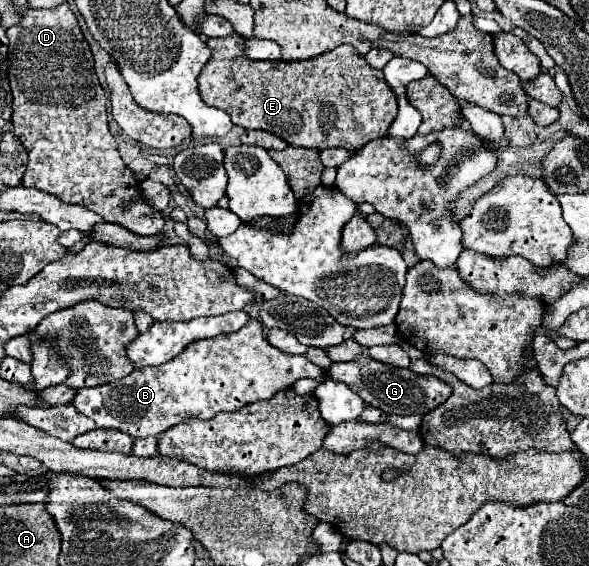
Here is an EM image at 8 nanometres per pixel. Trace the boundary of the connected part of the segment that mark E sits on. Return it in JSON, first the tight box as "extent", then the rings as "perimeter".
{"extent":[199,36,397,152],"perimeter":[[[239,36],[209,38],[207,46],[211,48],[211,62],[203,68],[199,78],[199,92],[203,102],[225,110],[233,124],[247,130],[267,130],[283,138],[289,146],[315,150],[345,148],[355,152],[369,140],[385,136],[397,116],[397,100],[385,82],[383,72],[371,68],[365,58],[349,44],[341,44],[335,50],[301,62],[249,62],[245,54],[241,54]]]}

